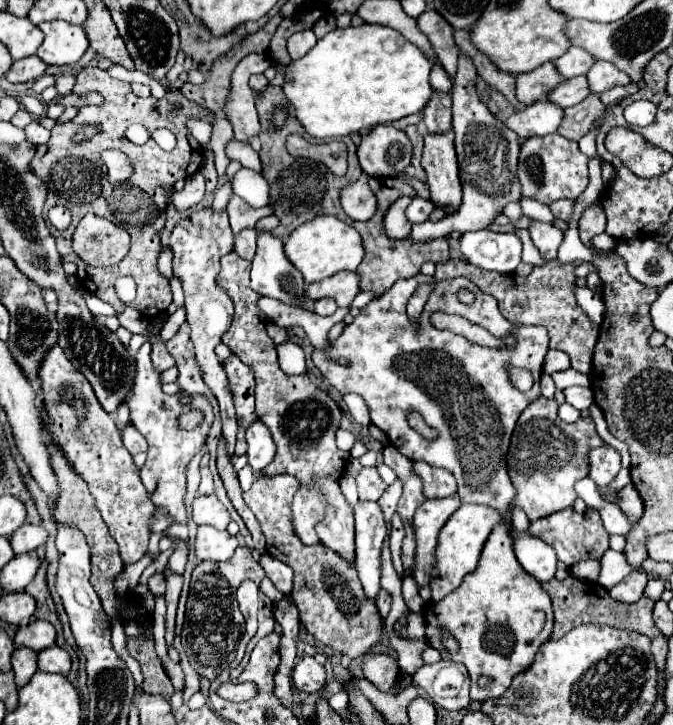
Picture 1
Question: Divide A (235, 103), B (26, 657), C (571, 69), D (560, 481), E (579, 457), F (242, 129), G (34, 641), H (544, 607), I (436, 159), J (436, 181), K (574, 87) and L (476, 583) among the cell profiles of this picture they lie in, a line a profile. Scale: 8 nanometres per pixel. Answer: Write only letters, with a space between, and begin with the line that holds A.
A F
B
C
D E
G
H L
I J
K

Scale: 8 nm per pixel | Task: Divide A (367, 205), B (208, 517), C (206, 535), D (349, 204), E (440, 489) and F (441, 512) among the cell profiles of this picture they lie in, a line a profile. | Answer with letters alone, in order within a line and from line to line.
A D
B
C
E
F

